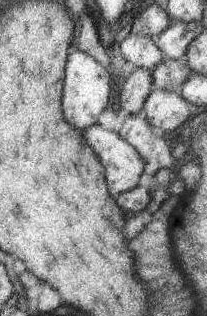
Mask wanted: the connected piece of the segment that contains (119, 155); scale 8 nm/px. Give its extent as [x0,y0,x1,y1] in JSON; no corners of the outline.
[83,124,144,198]

